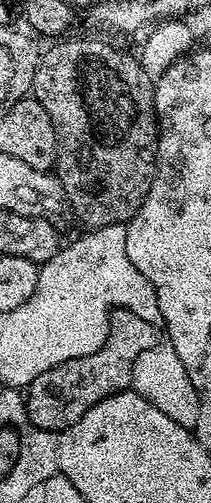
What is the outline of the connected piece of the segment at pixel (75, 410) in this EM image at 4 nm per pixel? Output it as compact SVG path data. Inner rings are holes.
M117 322L110 327L108 340L102 349L86 353L86 357L74 357L62 365L54 365L54 369L46 369L42 377L34 377L34 381L26 388L26 406L28 422L37 432L64 431L75 425L83 415L90 413L94 405L131 388L134 361L138 361L146 349L156 346L158 342L152 323L131 322Z

